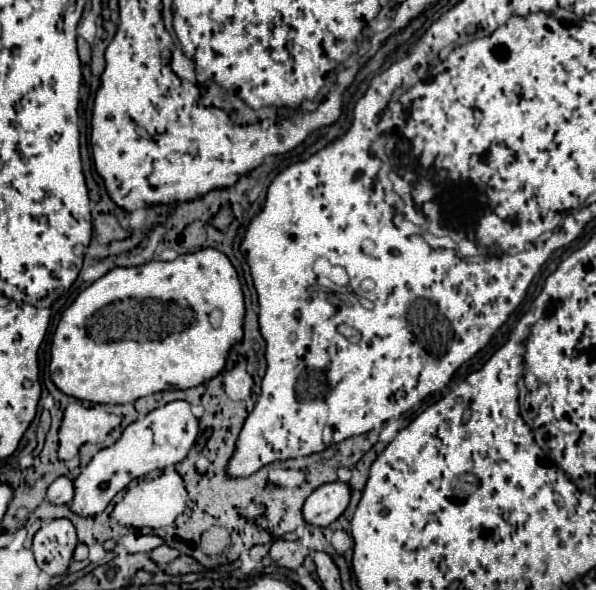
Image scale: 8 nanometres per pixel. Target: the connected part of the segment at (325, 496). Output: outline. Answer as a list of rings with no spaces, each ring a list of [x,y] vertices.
[[[333,481],[321,485],[307,497],[303,505],[303,517],[307,523],[317,527],[327,527],[347,509],[351,501],[351,485],[343,481]]]

